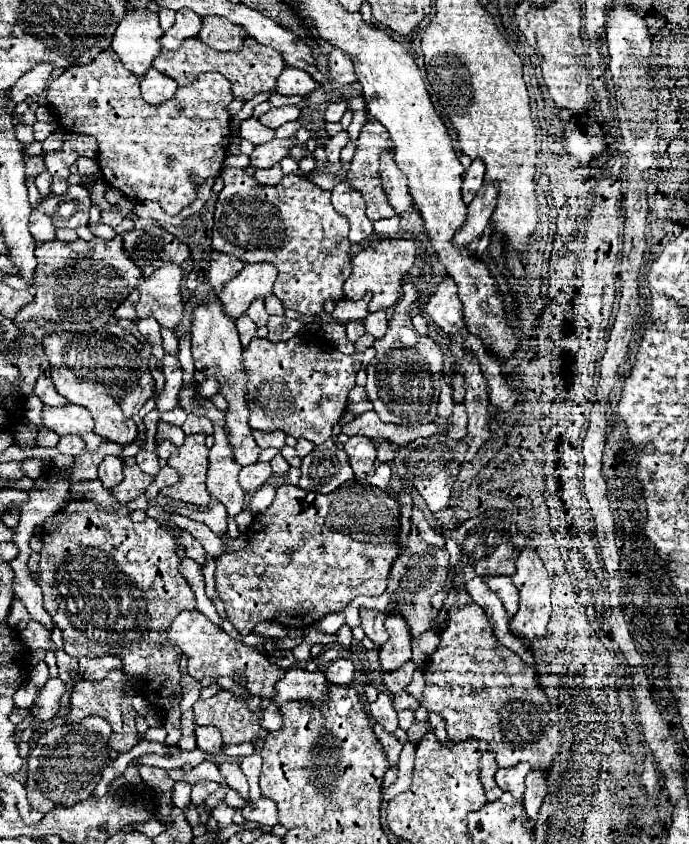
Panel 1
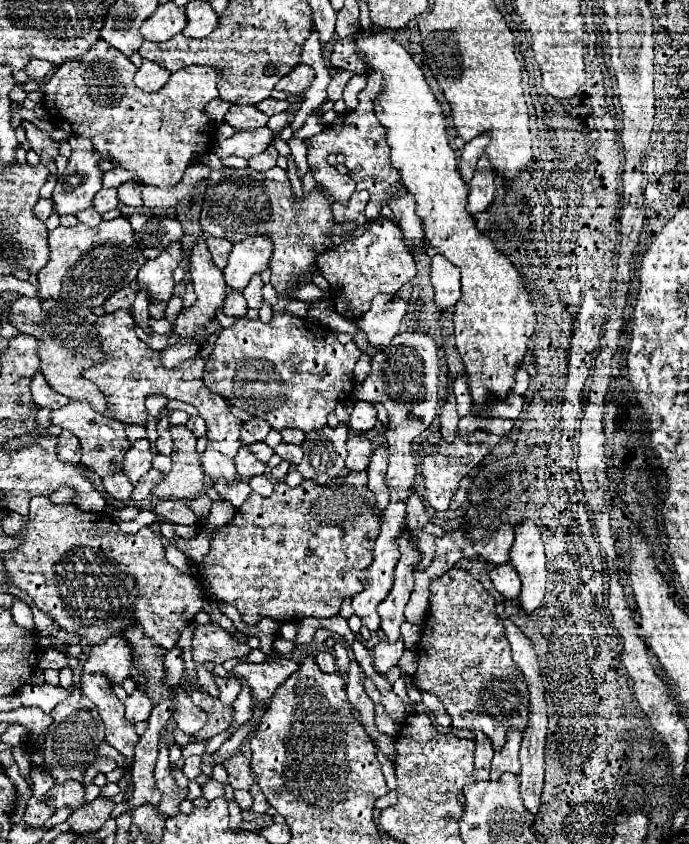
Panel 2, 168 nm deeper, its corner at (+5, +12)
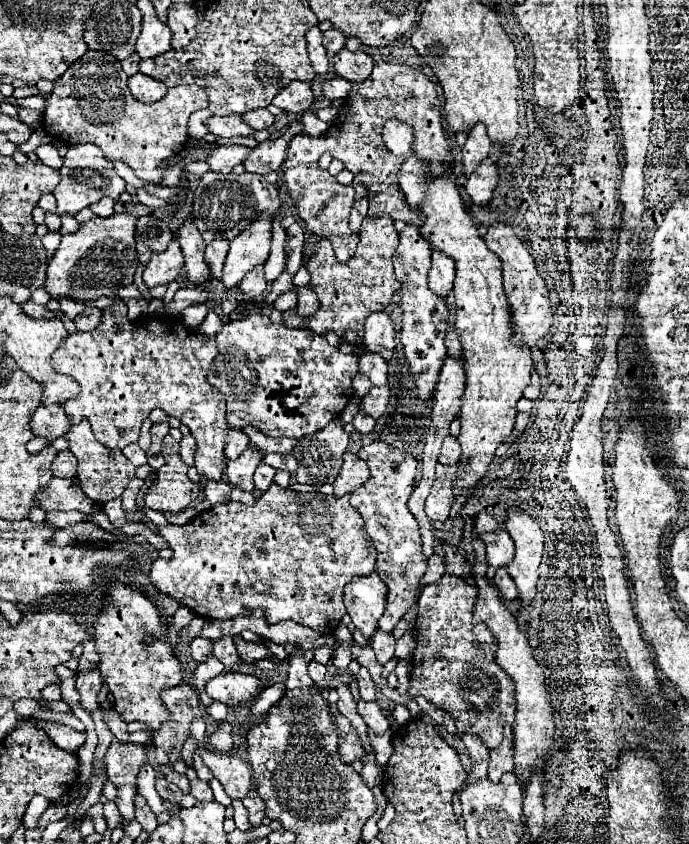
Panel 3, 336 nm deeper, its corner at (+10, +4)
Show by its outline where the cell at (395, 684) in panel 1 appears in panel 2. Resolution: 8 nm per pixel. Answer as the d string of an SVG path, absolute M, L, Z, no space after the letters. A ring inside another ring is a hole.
M385 637L375 645L373 649L373 665L379 673L387 673L395 663L397 659L403 655L405 651L405 645L403 645L403 639L395 641L395 643L389 643Z

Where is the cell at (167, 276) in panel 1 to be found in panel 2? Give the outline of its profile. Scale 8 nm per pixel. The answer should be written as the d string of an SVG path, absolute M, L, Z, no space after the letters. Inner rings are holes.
M171 243L159 257L147 261L139 269L139 283L141 289L145 289L153 301L167 303L173 295L173 271L181 261L181 243Z

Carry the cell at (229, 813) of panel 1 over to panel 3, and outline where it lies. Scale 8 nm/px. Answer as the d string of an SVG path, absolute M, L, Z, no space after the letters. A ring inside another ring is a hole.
M194 781L194 783L190 783L192 785L192 797L196 797L196 801L212 801L214 797L212 797L212 789L210 789L210 785L208 783L204 783L204 781Z

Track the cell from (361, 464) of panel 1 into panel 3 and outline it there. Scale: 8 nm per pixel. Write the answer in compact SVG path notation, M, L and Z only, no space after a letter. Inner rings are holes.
M346 451L344 453L344 465L340 475L334 481L334 495L342 497L346 493L352 493L356 487L364 485L368 479L368 465L358 455Z

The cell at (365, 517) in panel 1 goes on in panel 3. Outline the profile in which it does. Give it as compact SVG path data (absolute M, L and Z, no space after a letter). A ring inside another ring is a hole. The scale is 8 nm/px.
M272 483L252 507L236 501L222 503L196 515L186 525L160 527L160 535L168 541L174 555L170 561L152 563L152 583L166 595L190 607L196 615L208 619L230 619L262 609L268 623L290 619L331 634L342 619L340 615L346 613L342 601L344 585L356 575L372 573L376 567L374 543L370 543L370 537L362 527L362 517L350 505L350 495L334 497L320 491L296 493L292 489L282 489L276 483Z

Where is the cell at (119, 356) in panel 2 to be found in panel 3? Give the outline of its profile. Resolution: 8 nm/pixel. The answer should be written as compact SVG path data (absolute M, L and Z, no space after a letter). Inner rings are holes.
M116 303L104 309L102 323L94 331L70 333L52 355L52 367L58 373L74 377L82 387L78 397L62 405L70 423L86 417L102 445L124 449L136 443L142 422L152 409L160 407L188 425L196 437L198 449L194 465L200 477L220 481L228 463L224 455L228 431L226 401L224 395L206 381L216 353L214 339L200 339L194 329L184 327L178 319L146 317L132 323L126 317L126 305Z

